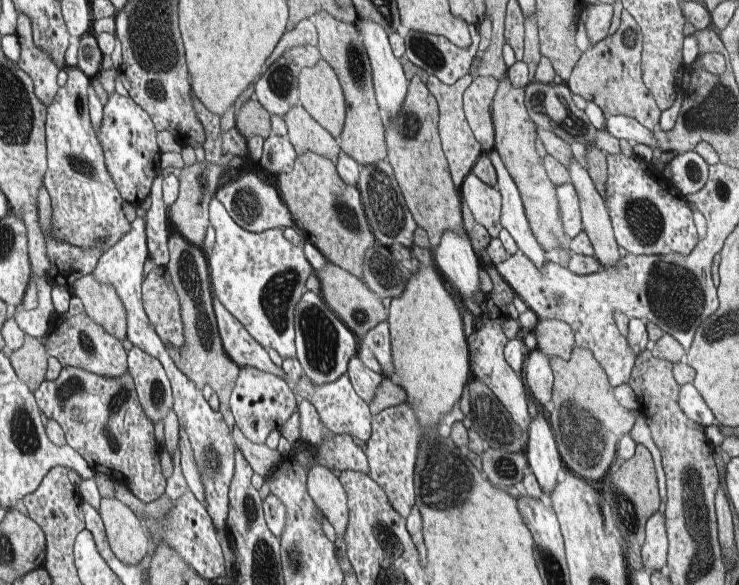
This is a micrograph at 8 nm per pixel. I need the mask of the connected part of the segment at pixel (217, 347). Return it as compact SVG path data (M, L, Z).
M178 231L168 239L169 261L166 266L170 273L178 300L180 301L180 316L184 325L184 346L180 349L168 346L168 354L174 364L203 392L208 385L219 396L220 414L230 430L235 426L235 418L230 408L230 395L236 386L240 366L224 350L220 342L216 318L214 318L214 302L210 298L210 278L208 278L208 264L200 248L189 243Z

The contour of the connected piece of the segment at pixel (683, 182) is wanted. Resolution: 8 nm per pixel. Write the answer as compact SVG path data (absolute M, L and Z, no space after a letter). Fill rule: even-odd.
M695 150L677 154L670 166L670 181L684 196L696 194L704 188L710 178L710 166Z

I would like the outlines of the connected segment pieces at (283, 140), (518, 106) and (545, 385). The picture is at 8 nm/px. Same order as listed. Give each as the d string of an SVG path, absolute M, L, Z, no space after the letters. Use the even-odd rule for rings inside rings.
M272 134L263 142L260 164L270 174L278 176L282 172L292 172L297 152L288 136Z
M505 74L500 78L499 90L491 106L491 117L495 126L495 149L506 164L511 177L515 179L516 186L519 187L531 229L539 239L540 246L548 252L566 248L566 252L572 254L571 239L564 231L557 186L547 174L544 160L536 150L538 128L524 105L524 88L517 87Z
M537 348L531 350L525 358L524 376L534 402L545 411L554 396L554 371L551 367L551 357Z

